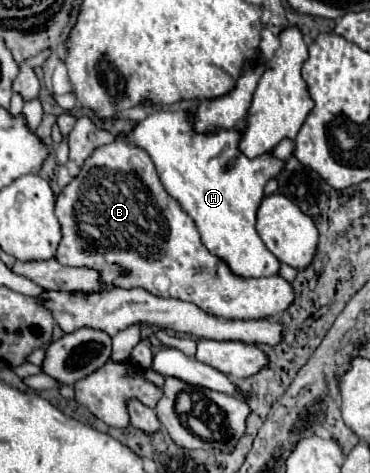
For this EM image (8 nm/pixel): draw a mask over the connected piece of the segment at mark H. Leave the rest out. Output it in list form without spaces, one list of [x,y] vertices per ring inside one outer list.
[[[144,101],[142,109],[146,111],[146,119],[138,121],[132,127],[132,131],[120,135],[120,139],[144,149],[150,155],[150,159],[156,165],[156,171],[158,171],[158,177],[160,177],[164,189],[194,219],[206,249],[210,253],[218,255],[220,259],[224,259],[230,265],[230,269],[242,277],[278,275],[280,261],[266,249],[260,235],[256,233],[256,211],[258,211],[258,205],[264,197],[266,181],[270,177],[276,177],[282,171],[284,161],[276,159],[272,155],[272,151],[264,153],[262,157],[254,157],[254,159],[248,159],[246,155],[242,155],[238,149],[242,133],[236,127],[234,129],[218,129],[212,133],[198,133],[198,131],[194,131],[194,117],[188,111],[156,109],[150,101]]]

